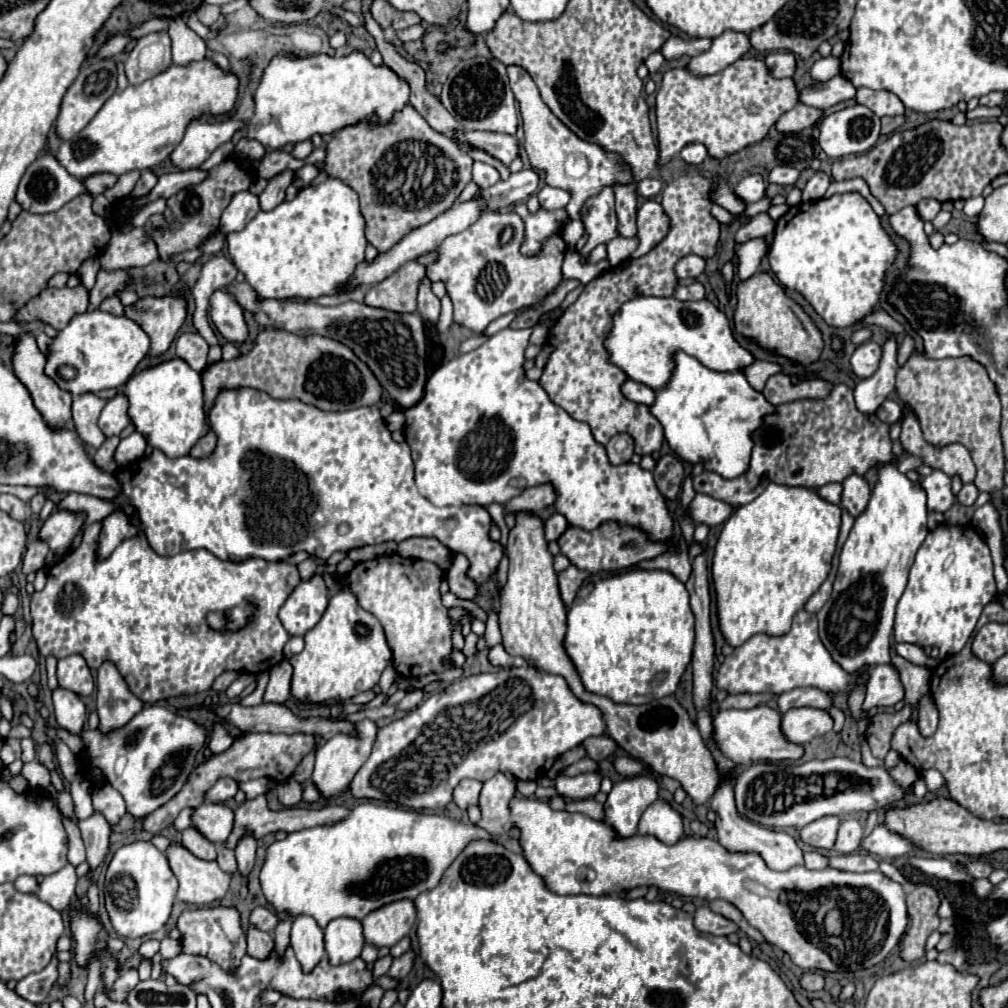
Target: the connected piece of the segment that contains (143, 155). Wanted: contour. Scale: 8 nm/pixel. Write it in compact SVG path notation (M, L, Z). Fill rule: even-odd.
M211 60L175 66L139 86L117 90L97 112L97 116L71 140L63 140L53 154L55 160L75 178L85 180L93 174L125 174L161 164L167 154L183 140L183 126L191 114L227 114L237 102L237 76L217 68Z

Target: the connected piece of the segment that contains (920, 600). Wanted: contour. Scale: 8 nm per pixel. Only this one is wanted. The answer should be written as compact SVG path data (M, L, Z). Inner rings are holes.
M941 524L929 530L925 542L917 550L907 588L897 604L893 642L909 642L919 648L937 646L941 658L949 658L967 644L983 608L995 594L989 546L977 528L971 524Z

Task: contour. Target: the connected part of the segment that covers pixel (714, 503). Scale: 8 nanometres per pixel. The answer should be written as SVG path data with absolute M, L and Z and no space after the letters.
M695 494L693 502L689 504L689 518L693 524L705 522L707 526L723 524L731 516L733 508L727 502L719 502L717 498L707 498L707 494Z

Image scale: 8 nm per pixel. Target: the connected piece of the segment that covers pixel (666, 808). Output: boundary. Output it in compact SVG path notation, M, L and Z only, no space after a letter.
M657 798L639 820L639 834L655 836L663 844L677 844L683 836L681 814L663 798Z

